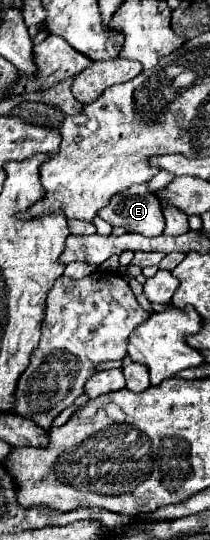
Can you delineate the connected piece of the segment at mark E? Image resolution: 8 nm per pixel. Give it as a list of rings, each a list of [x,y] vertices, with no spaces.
[[[147,184],[131,186],[109,200],[109,206],[99,210],[99,216],[111,226],[121,226],[127,232],[137,232],[143,236],[163,234],[165,220],[157,194],[147,188]]]

